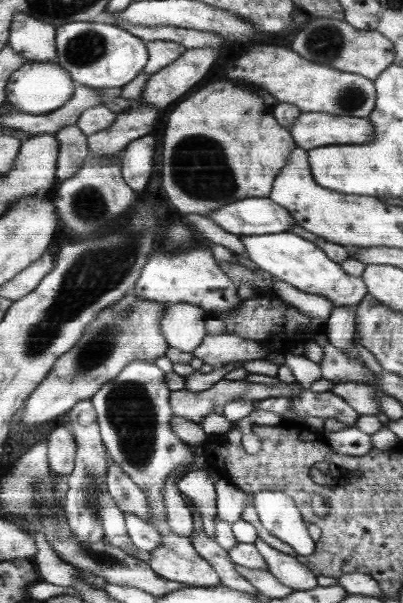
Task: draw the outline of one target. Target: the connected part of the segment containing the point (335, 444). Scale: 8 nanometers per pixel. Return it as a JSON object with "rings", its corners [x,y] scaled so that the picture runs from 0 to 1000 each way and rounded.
{"rings":[[[883,705],[846,715],[806,716],[821,743],[841,751],[898,756],[926,745],[921,723],[901,718]]]}

